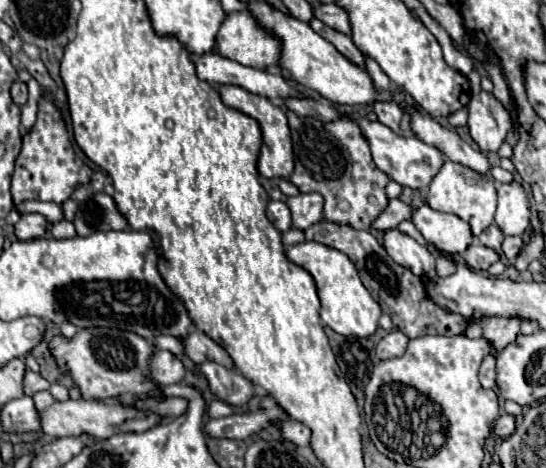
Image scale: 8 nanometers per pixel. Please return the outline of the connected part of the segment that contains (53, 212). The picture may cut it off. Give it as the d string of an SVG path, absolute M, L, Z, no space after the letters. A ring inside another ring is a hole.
M25 201L21 205L17 205L17 211L21 213L21 209L25 211L35 211L47 217L47 221L51 223L59 223L63 221L63 209L57 203L43 203L43 201Z

